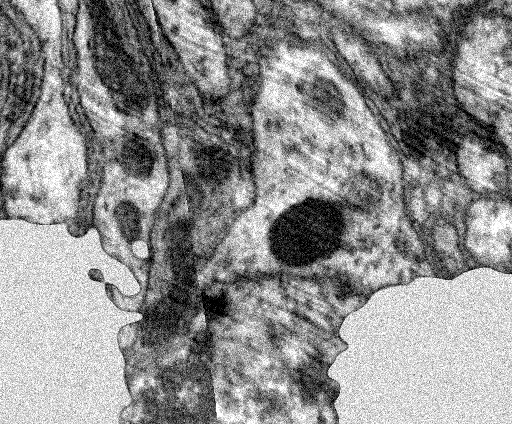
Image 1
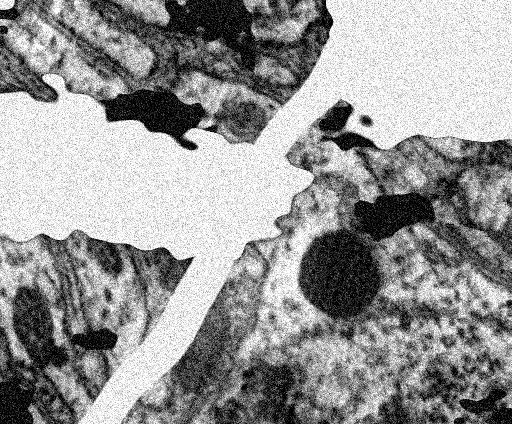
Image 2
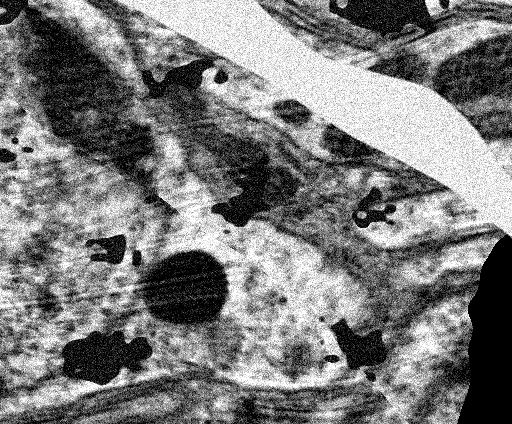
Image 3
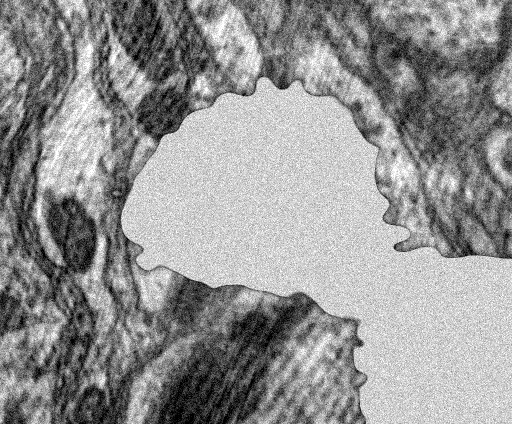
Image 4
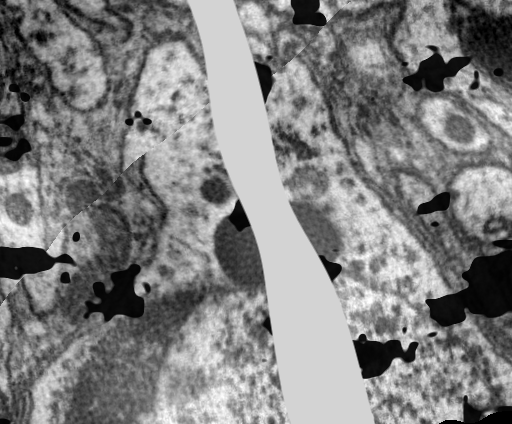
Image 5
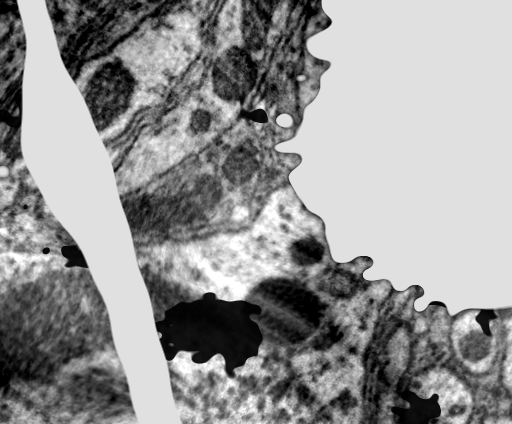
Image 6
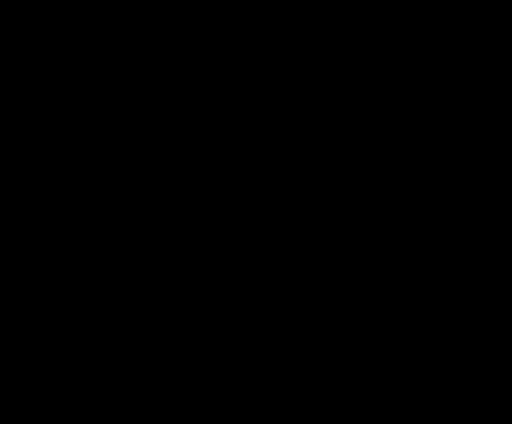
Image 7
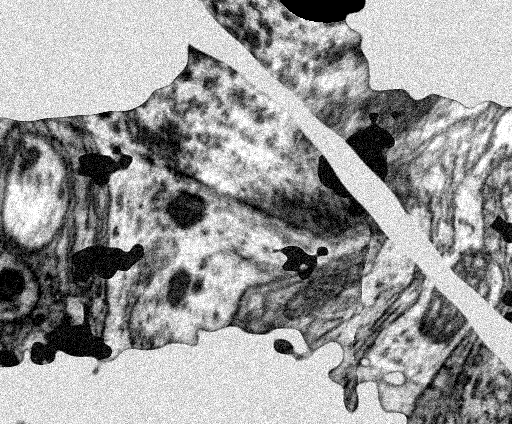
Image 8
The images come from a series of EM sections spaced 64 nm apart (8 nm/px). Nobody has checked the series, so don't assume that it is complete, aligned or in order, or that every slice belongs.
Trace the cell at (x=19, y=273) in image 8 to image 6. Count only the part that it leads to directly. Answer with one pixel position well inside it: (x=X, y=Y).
(x=473, y=338)

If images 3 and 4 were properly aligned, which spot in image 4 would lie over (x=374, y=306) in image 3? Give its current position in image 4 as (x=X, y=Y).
(x=309, y=41)

